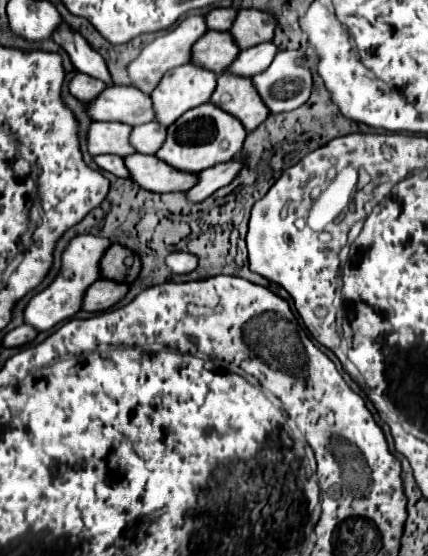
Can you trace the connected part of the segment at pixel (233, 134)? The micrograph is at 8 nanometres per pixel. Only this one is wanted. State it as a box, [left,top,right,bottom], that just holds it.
[156,103,246,173]

